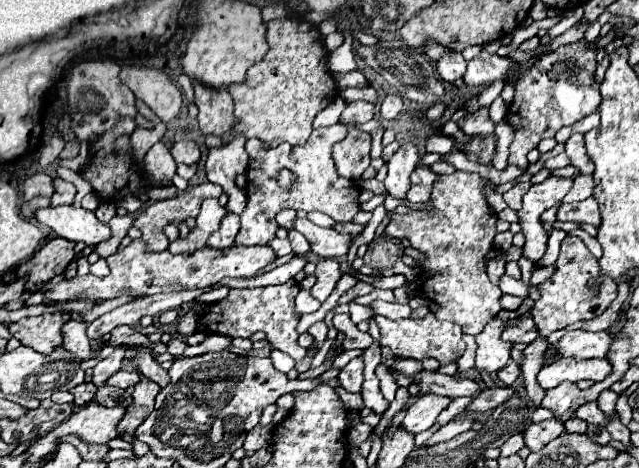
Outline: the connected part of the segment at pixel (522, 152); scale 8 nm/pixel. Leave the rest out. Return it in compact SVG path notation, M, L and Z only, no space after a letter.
M583 39L579 43L559 47L557 51L543 55L541 61L537 61L531 69L523 73L523 77L515 87L515 99L509 105L507 113L507 121L515 129L509 165L525 169L529 165L527 153L535 149L541 139L555 137L555 133L561 127L573 125L579 119L587 117L589 113L597 111L601 95L599 95L599 83L593 81L593 73L597 69L595 55L597 49Z

